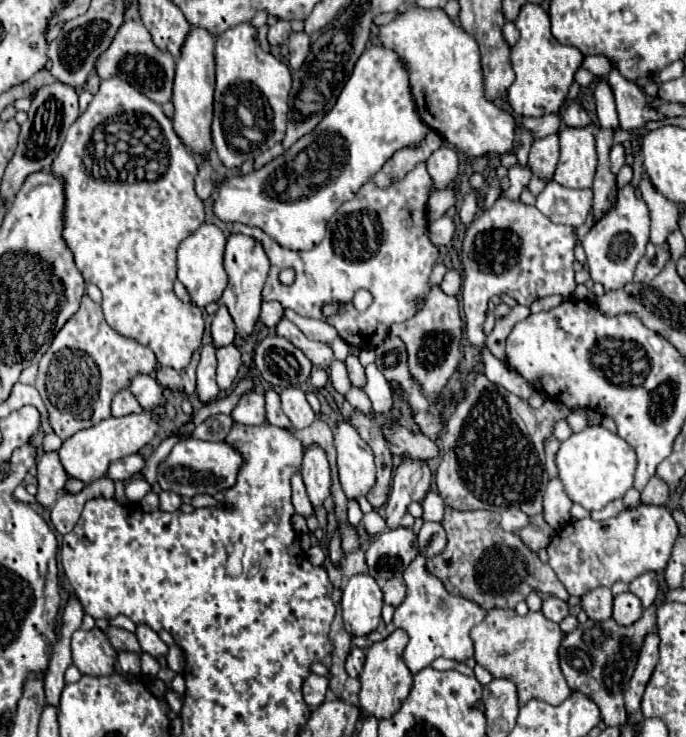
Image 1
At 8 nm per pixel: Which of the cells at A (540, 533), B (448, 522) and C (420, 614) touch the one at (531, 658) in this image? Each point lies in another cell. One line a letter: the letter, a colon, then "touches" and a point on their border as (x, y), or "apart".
A: apart
B: touches (500, 608)
C: touches (471, 630)

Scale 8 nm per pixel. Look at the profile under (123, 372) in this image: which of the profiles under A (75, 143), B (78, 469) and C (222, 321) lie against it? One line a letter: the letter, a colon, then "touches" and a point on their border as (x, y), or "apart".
A: touches (128, 337)
B: touches (88, 427)
C: apart

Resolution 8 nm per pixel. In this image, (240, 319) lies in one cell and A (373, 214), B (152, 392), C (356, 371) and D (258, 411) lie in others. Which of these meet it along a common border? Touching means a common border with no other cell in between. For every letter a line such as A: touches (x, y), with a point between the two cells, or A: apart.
A: touches (265, 255)
B: apart
C: apart
D: apart

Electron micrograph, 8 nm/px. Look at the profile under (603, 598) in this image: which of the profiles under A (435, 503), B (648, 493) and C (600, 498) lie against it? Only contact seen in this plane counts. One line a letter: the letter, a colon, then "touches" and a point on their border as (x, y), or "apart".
A: apart
B: apart
C: apart

